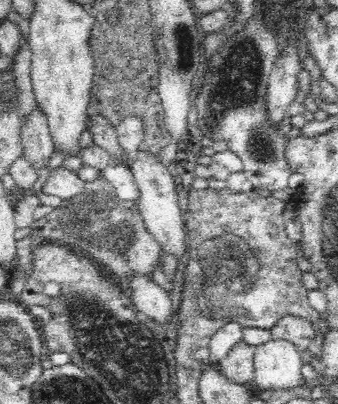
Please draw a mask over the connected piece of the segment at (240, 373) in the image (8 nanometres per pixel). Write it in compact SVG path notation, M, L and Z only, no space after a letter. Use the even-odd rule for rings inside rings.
M241 340L235 344L225 359L220 361L220 367L227 380L235 384L249 385L254 379L254 353L256 345L249 345Z

